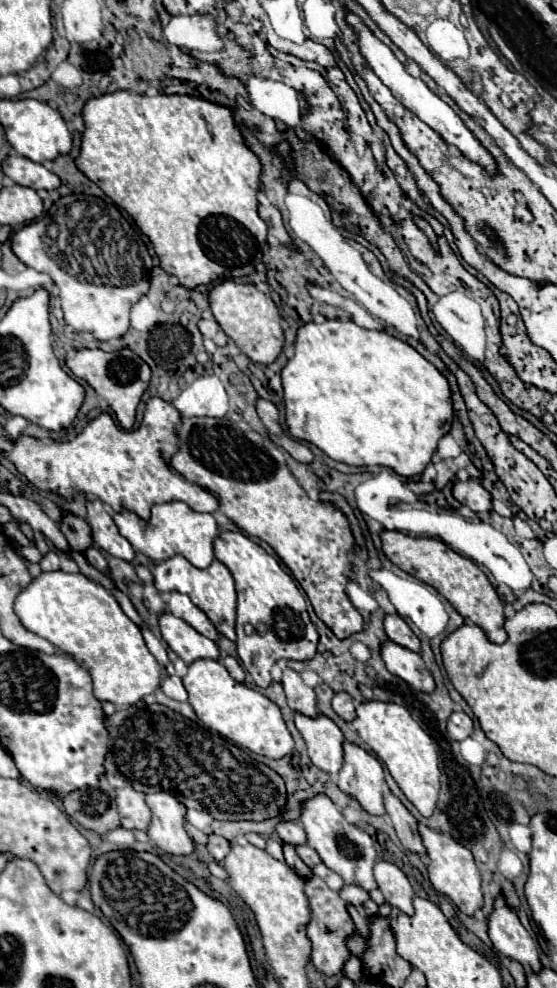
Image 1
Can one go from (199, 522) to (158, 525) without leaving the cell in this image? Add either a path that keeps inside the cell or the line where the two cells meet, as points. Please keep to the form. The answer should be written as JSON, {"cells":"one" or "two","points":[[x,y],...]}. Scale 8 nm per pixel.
{"cells":"one","points":[[178,521]]}

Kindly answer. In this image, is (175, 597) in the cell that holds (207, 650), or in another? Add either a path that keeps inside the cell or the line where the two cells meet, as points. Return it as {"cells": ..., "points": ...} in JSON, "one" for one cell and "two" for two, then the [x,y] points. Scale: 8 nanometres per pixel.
{"cells":"two","points":[[167,612],[186,621],[200,635],[204,635],[204,637],[217,642]]}

